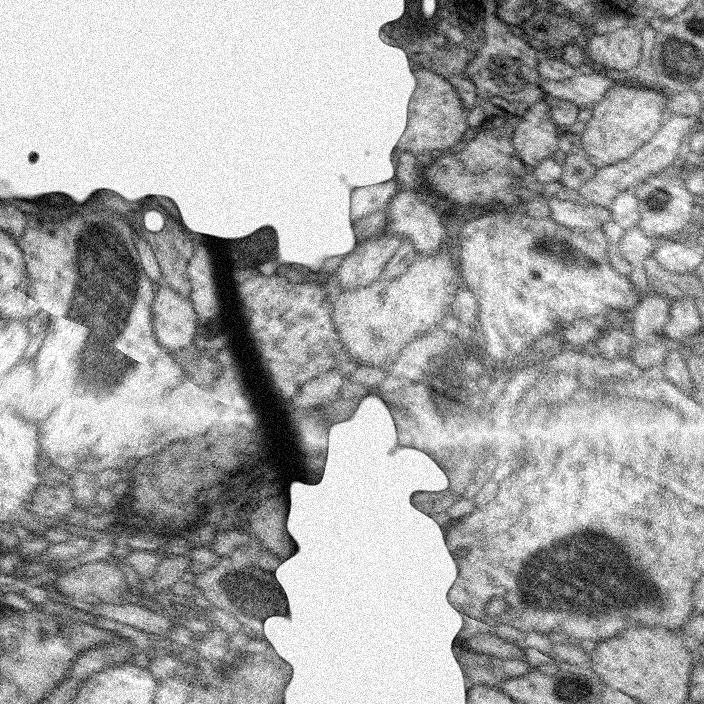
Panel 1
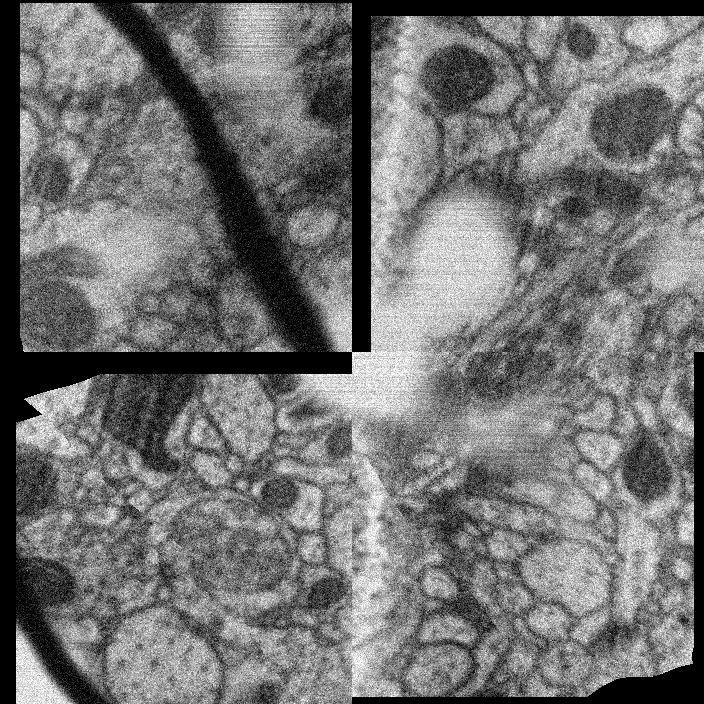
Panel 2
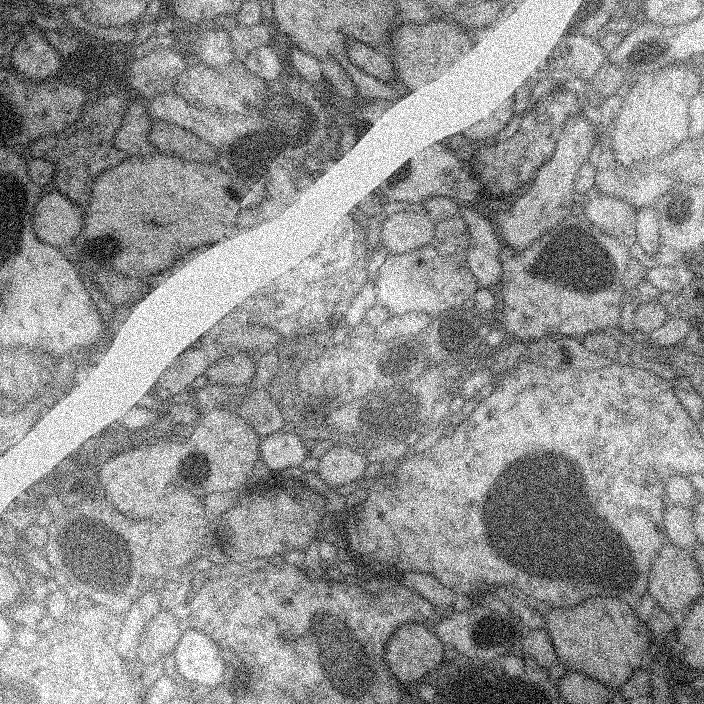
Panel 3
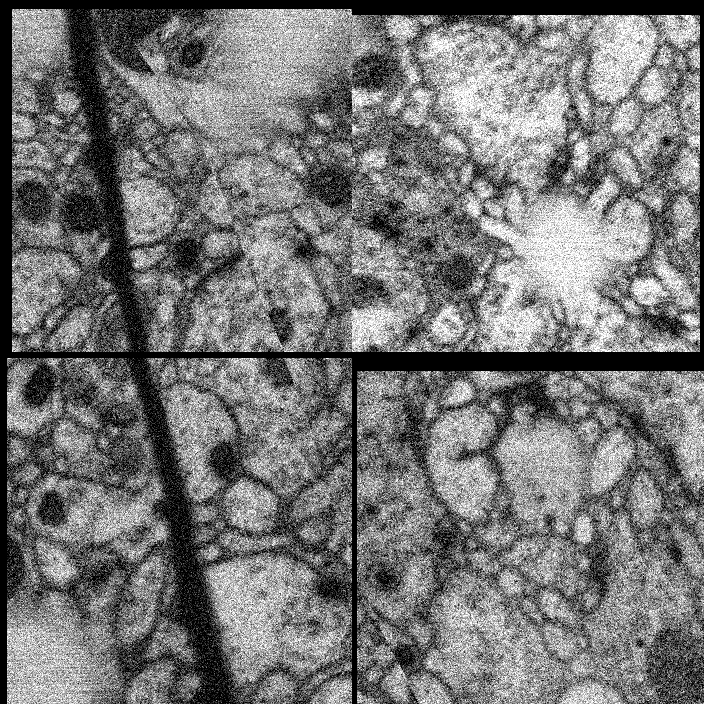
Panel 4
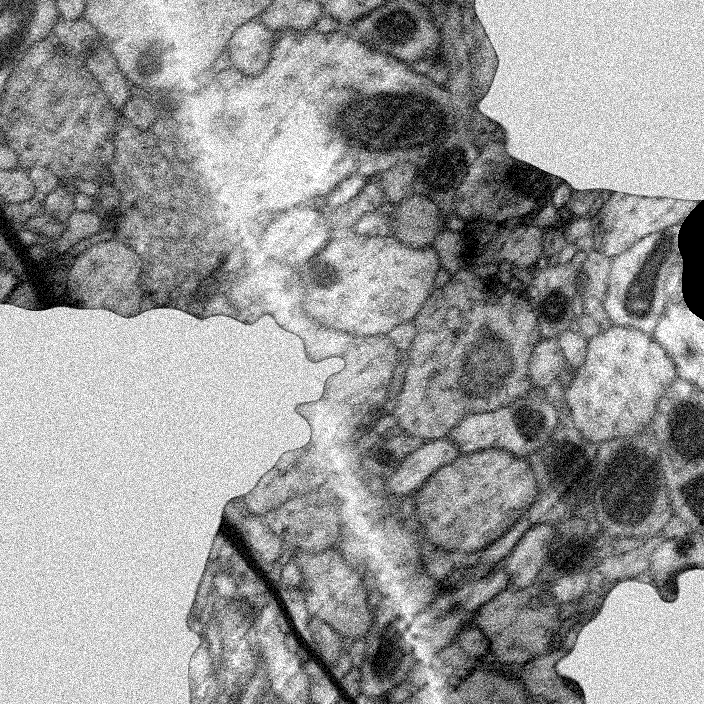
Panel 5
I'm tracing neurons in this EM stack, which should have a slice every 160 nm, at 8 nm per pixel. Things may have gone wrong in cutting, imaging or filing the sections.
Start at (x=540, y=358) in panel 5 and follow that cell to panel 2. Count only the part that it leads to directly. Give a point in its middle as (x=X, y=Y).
(x=210, y=467)

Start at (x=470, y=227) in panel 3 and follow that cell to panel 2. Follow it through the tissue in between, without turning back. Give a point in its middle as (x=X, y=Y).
(x=312, y=549)

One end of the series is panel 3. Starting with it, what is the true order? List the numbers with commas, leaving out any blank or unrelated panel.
3, 1, 5, 4, 2

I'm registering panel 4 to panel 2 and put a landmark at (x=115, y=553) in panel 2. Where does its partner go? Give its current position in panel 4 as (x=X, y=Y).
(x=89, y=475)

